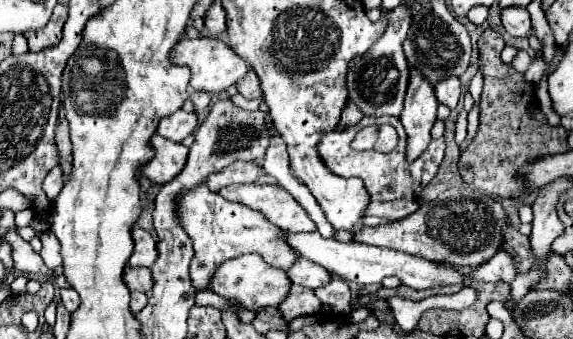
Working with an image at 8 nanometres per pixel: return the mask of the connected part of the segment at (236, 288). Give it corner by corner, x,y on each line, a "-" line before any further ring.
241,255
239,259
229,259
223,263
215,275
211,277
211,283
207,285
211,291
223,295
225,299
239,301
245,309
257,311
261,307
277,307
289,293
291,281
283,269
275,269
267,265
259,255

